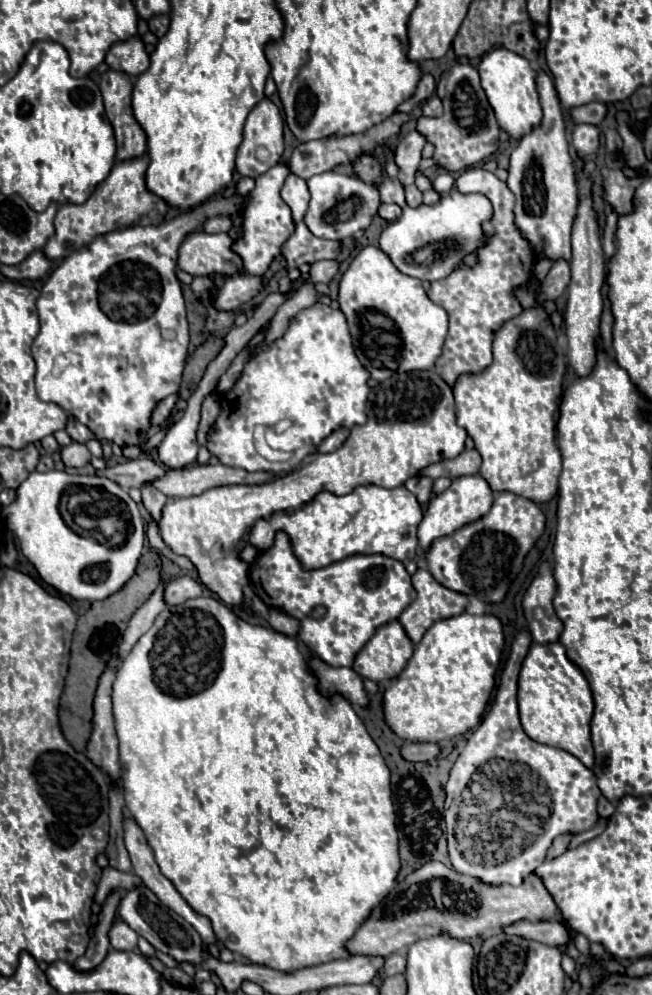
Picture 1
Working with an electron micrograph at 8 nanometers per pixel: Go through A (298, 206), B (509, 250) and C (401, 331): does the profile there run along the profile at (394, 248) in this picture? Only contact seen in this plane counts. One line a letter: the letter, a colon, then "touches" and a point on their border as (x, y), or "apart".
A: apart
B: touches (486, 220)
C: touches (397, 267)

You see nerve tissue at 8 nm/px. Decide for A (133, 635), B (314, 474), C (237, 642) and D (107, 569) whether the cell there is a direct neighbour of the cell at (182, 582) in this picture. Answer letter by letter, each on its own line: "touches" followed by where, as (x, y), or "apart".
A: touches (163, 594)
B: touches (201, 583)
C: touches (185, 599)
D: apart

